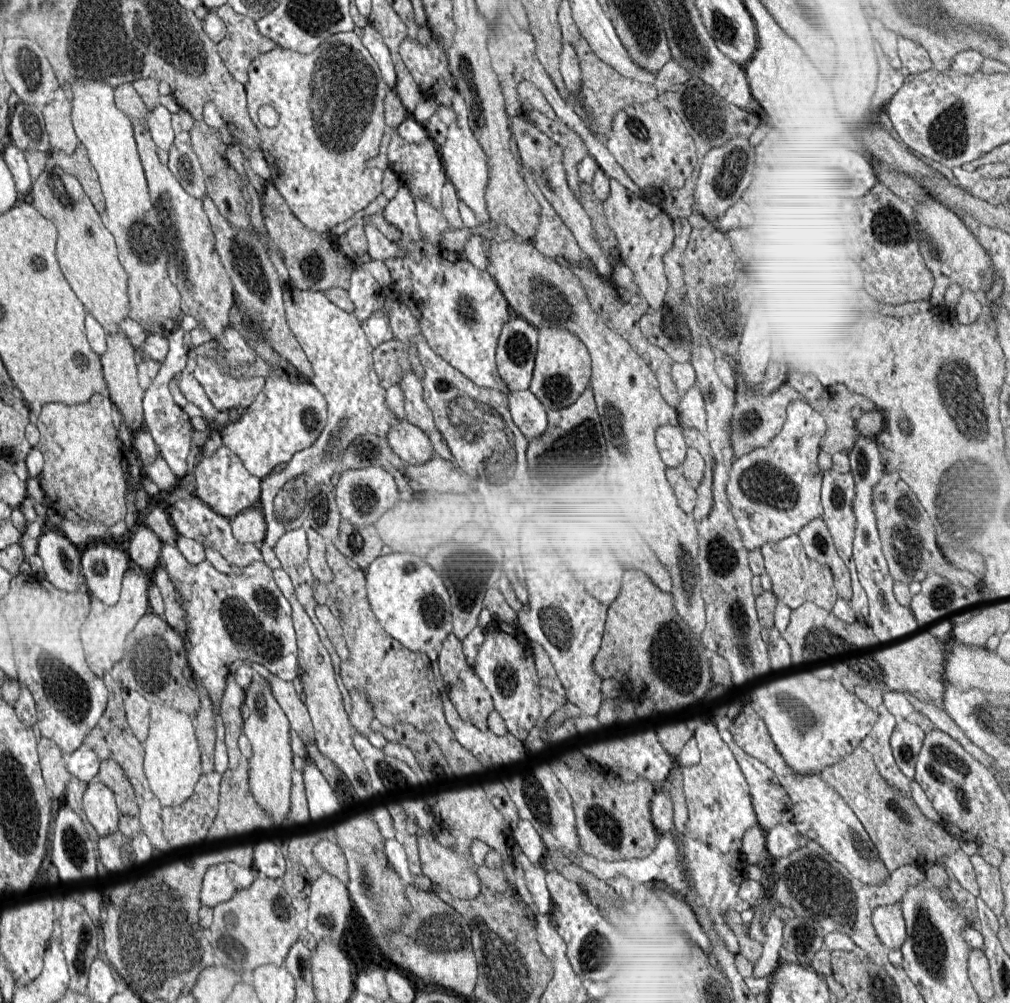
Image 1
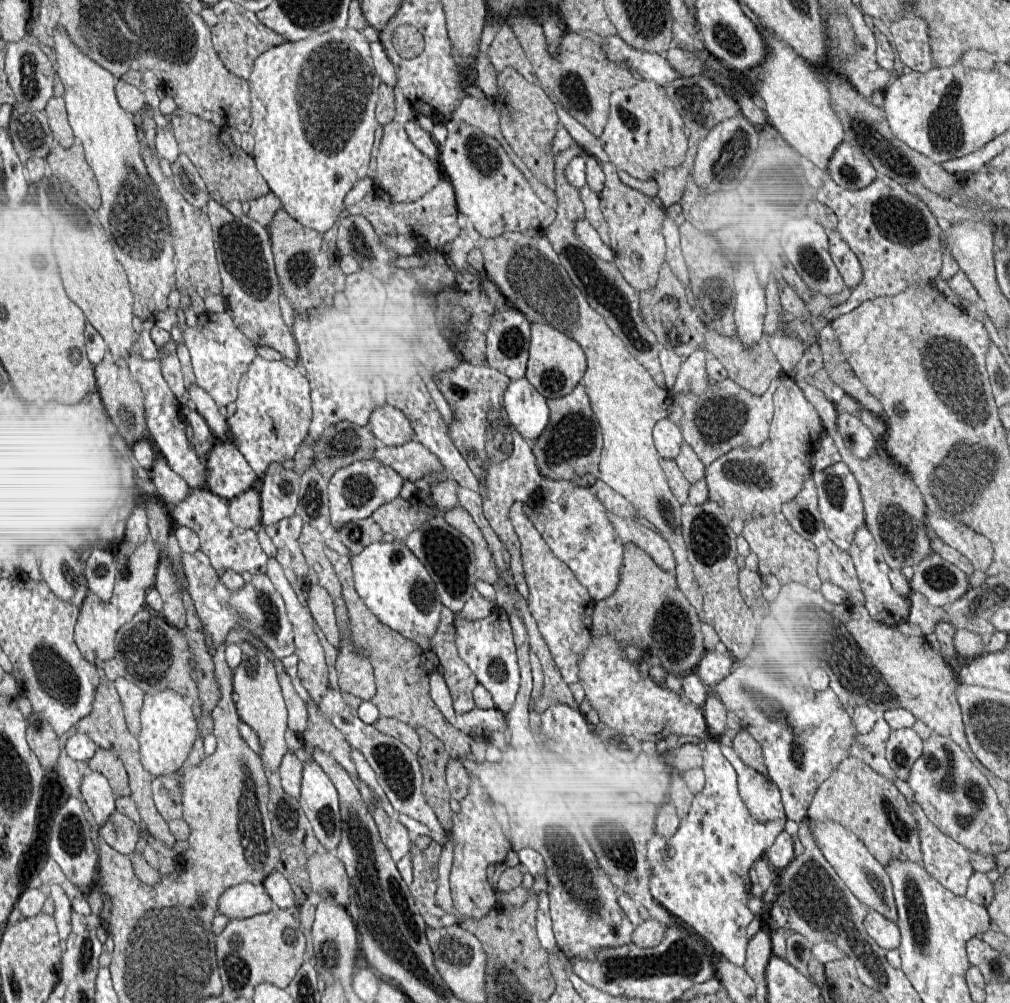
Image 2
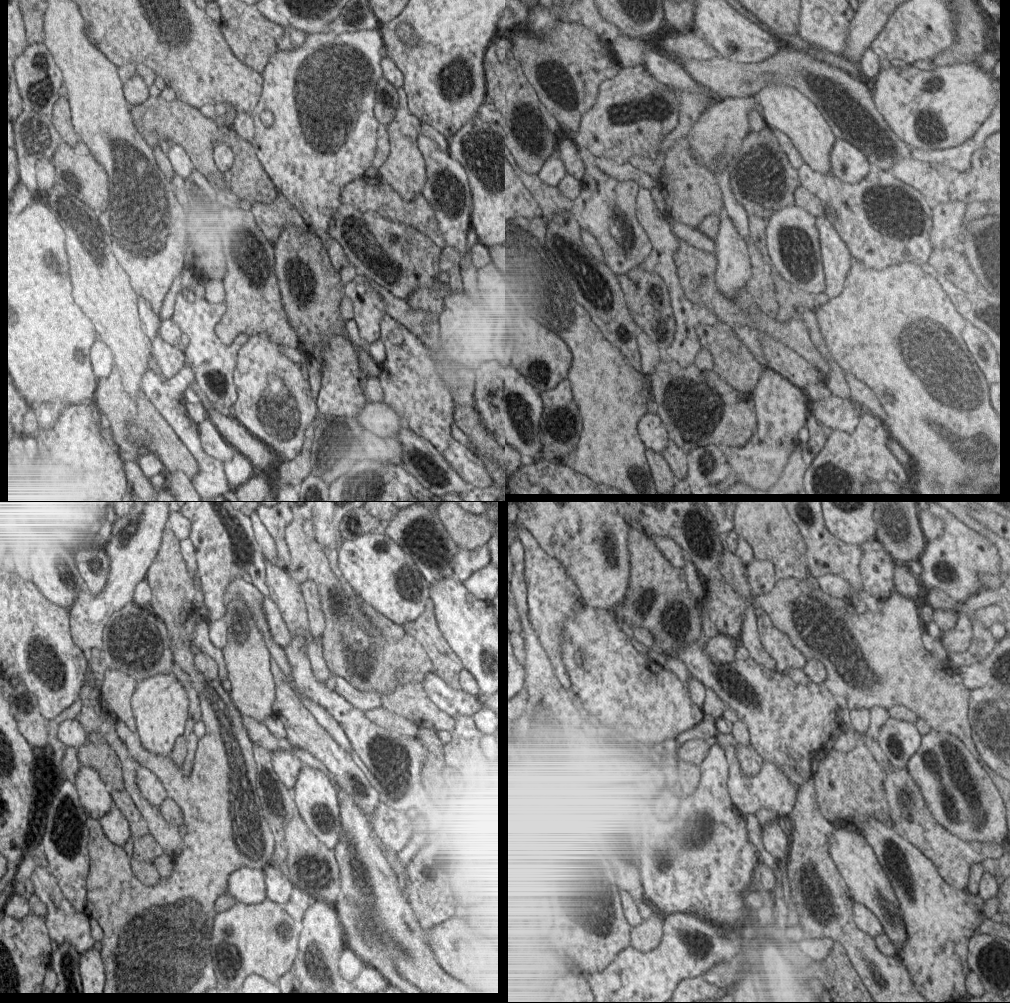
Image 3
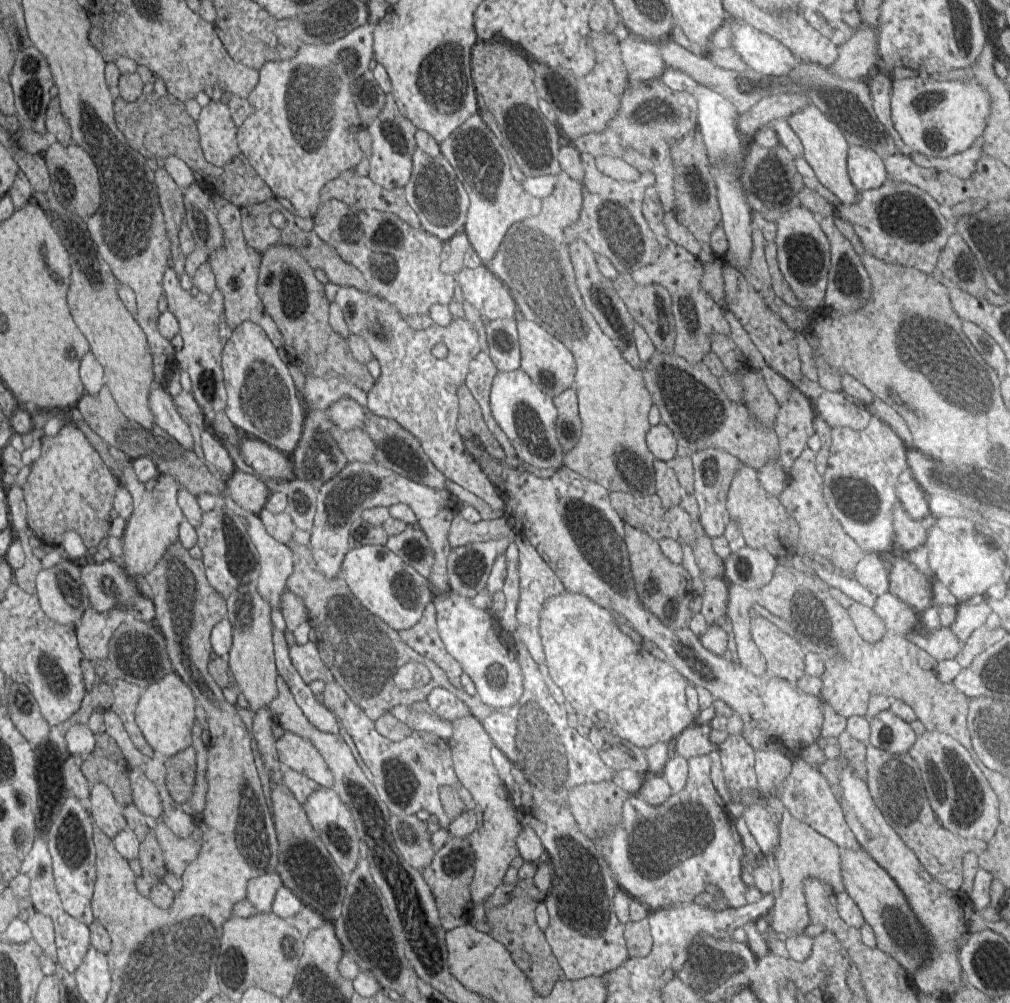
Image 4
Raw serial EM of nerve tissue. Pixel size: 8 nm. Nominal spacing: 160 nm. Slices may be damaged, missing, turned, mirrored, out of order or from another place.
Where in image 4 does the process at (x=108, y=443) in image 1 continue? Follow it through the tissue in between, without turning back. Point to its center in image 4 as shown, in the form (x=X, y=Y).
(x=71, y=488)

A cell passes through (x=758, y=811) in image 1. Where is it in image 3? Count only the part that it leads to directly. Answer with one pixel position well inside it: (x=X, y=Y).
(x=770, y=790)

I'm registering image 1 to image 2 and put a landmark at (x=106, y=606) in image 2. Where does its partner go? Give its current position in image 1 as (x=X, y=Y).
(x=108, y=614)

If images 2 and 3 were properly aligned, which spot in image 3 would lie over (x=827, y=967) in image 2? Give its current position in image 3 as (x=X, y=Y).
(x=830, y=965)

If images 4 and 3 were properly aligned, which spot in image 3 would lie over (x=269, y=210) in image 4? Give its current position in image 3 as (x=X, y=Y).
(x=276, y=209)

